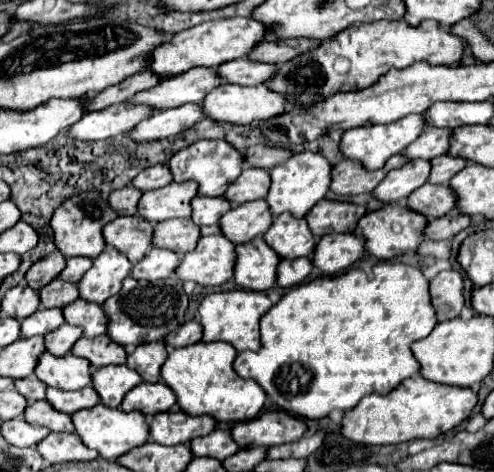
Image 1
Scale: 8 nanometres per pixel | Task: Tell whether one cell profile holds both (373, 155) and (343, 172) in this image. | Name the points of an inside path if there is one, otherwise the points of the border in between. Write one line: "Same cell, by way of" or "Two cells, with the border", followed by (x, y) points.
Two cells, with the border (341, 158), (360, 163), (360, 167), (363, 167), (364, 171), (375, 171), (383, 168), (385, 162), (391, 156), (403, 153)

